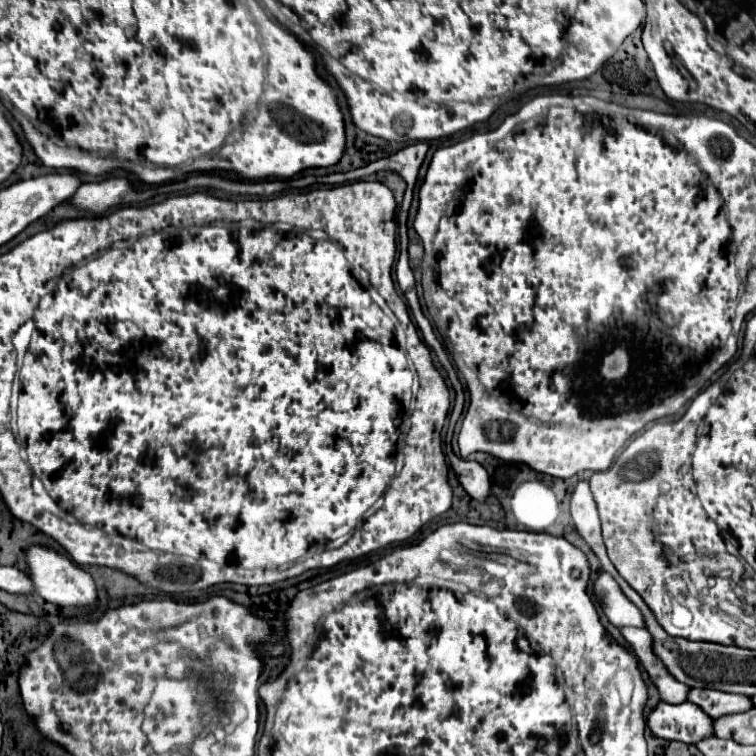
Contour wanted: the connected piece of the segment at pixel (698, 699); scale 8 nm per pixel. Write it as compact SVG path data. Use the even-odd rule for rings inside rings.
M691 689L689 701L699 705L713 719L729 713L745 713L753 709L751 697L745 697L739 693L725 693L717 689Z

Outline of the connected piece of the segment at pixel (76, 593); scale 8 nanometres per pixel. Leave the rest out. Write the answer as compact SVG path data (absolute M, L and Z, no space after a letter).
M33 545L33 549L27 551L27 565L29 565L29 577L35 583L35 593L41 595L45 601L55 603L59 607L91 607L97 603L97 585L93 577L59 555L57 551L41 545Z

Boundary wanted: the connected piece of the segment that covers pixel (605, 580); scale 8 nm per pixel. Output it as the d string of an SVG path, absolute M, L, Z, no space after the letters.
M603 573L597 583L595 583L595 595L603 595L601 603L603 603L603 611L607 615L607 619L615 625L633 625L633 627L645 627L645 619L643 613L639 611L637 605L633 605L627 595L621 591L621 587L617 585L617 581L609 575Z

